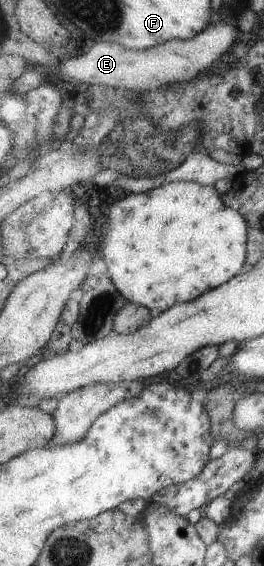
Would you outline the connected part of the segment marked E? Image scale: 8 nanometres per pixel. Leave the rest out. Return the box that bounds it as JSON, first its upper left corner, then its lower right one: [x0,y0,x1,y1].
[56,20,240,90]

